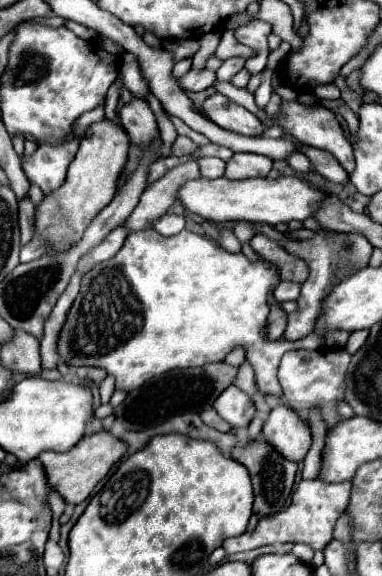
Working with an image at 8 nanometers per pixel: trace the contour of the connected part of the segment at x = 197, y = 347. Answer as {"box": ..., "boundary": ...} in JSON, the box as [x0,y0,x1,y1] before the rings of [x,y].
{"box":[59,229,324,401],"boundary":[[[155,229],[131,233],[113,259],[95,265],[83,277],[81,291],[59,337],[59,355],[63,361],[71,363],[71,367],[103,367],[115,377],[117,389],[133,391],[155,375],[223,361],[229,351],[243,347],[247,361],[255,371],[259,391],[283,401],[283,389],[277,381],[277,367],[283,353],[294,349],[321,349],[324,338],[315,332],[297,341],[271,341],[267,337],[269,293],[275,291],[279,281],[277,263],[265,259],[249,261],[243,253],[229,253],[213,239],[187,229],[173,237],[163,237]]]}

